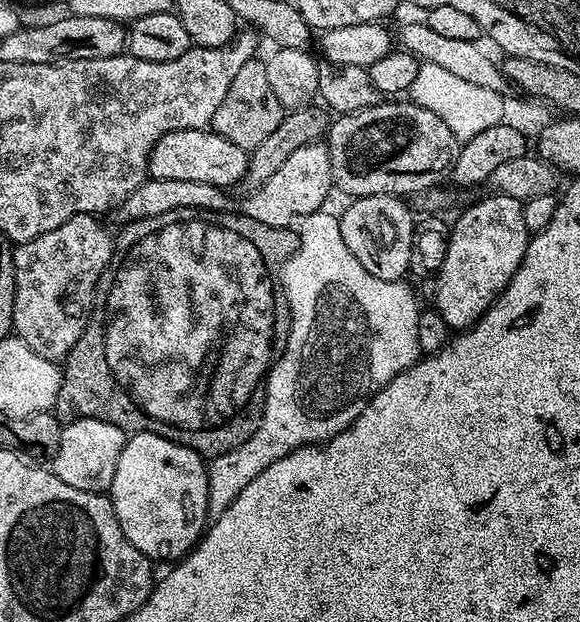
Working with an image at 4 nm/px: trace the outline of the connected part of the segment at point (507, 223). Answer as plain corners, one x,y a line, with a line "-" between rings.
489,195
476,201
471,208
464,209
459,214
458,221
453,221
448,242
448,258
444,258
444,266
440,266
433,281
433,307
438,309
451,330
471,328
493,306
495,298
505,290
516,270
522,265
526,247
530,244
532,234
524,226
523,201
511,196

